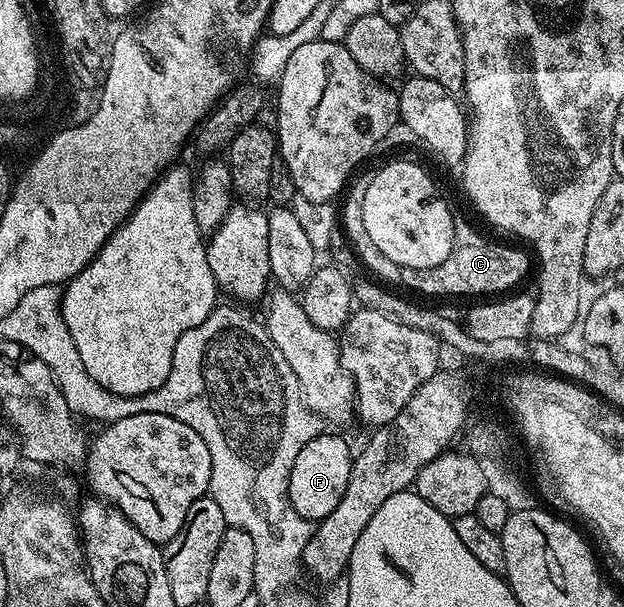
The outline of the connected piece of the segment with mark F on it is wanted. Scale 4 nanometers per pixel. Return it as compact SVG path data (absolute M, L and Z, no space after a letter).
M319 434L312 438L296 454L296 462L290 464L290 477L286 490L286 498L292 502L296 514L300 518L317 522L328 518L332 510L336 510L336 502L344 498L344 489L348 487L348 474L352 463L352 451L338 436Z

